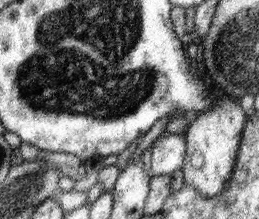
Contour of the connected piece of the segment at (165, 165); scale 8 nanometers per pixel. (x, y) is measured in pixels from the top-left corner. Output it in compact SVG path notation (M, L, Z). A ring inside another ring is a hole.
M165 130L151 147L151 175L169 175L181 170L186 158L184 134Z

